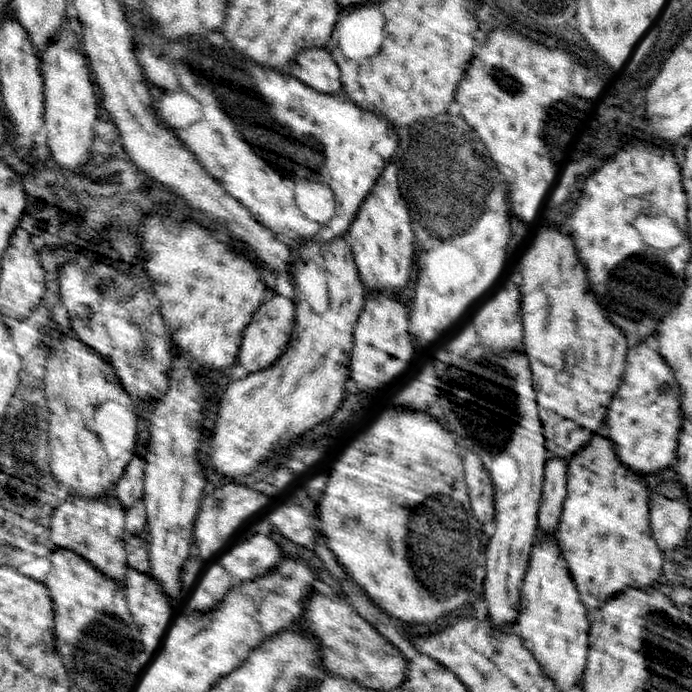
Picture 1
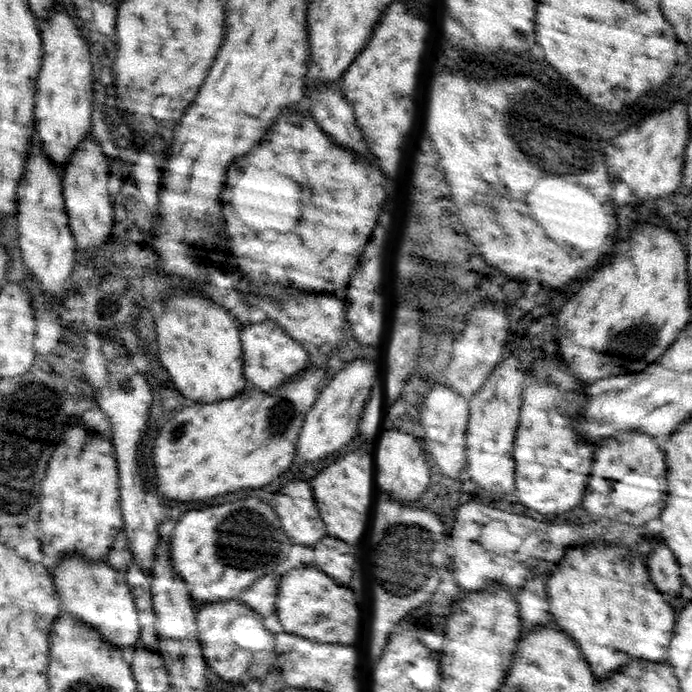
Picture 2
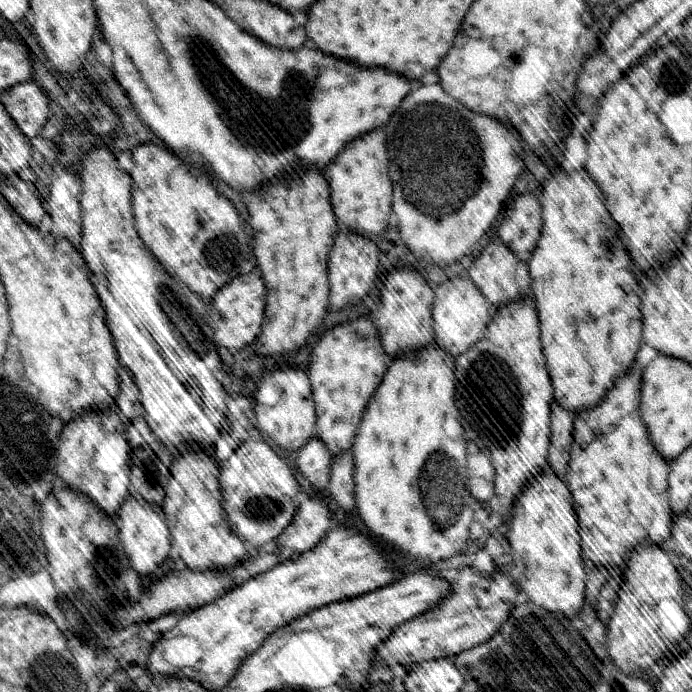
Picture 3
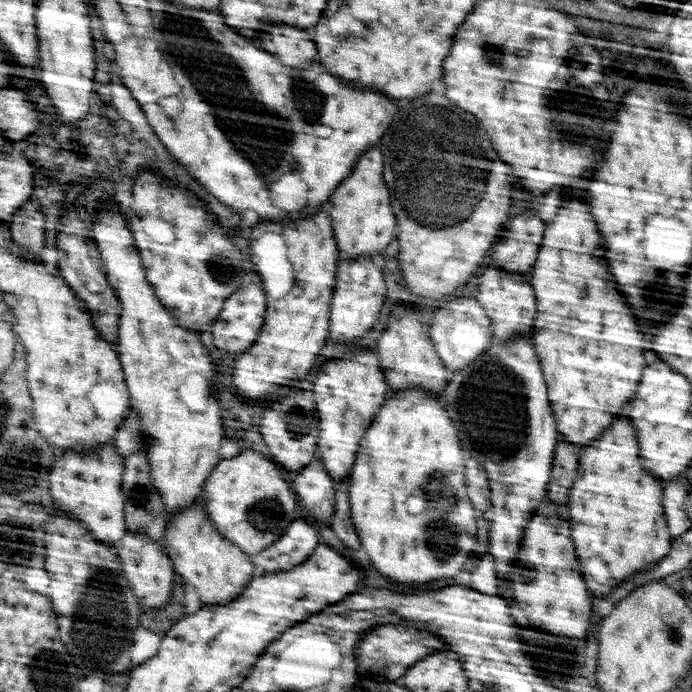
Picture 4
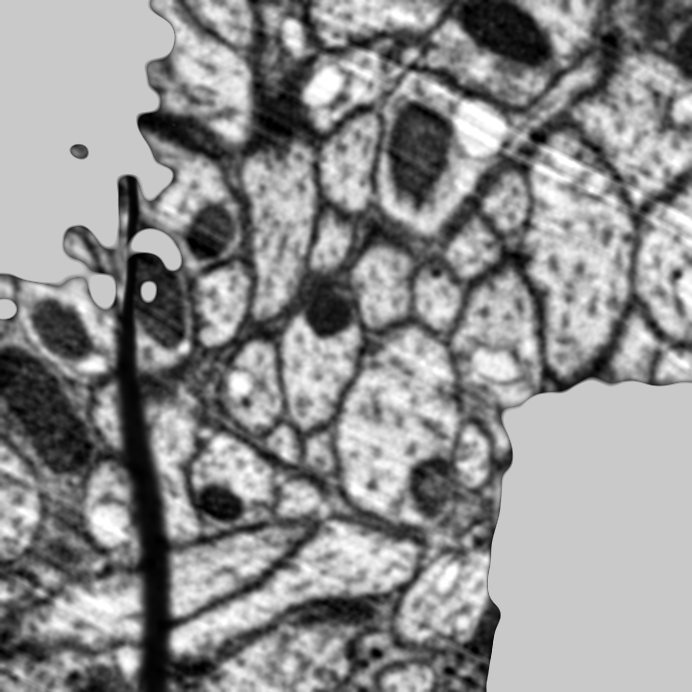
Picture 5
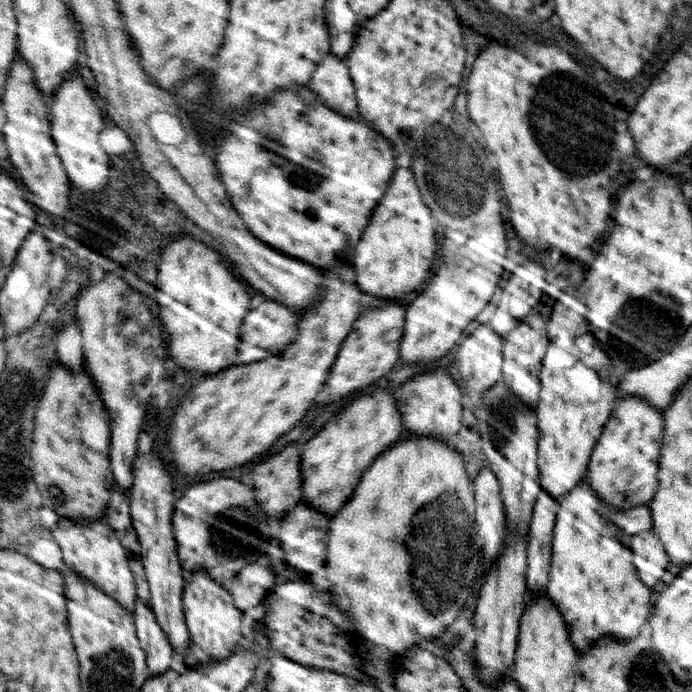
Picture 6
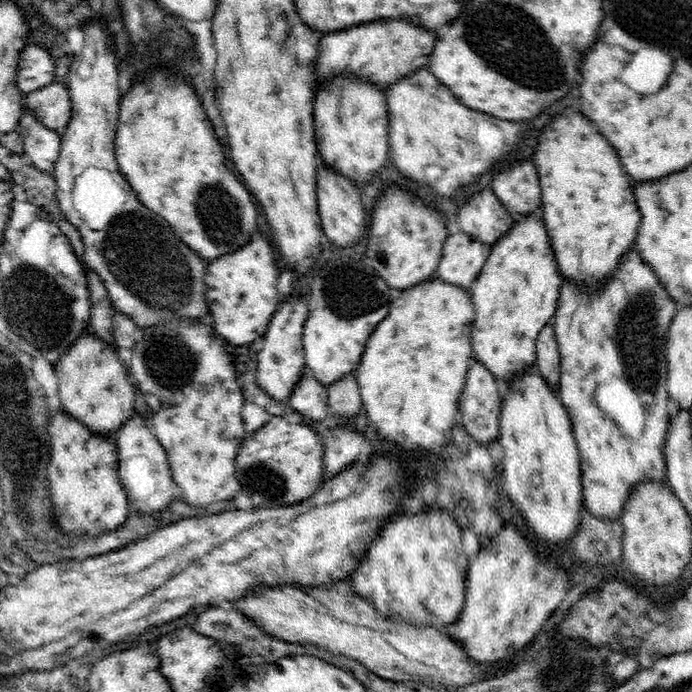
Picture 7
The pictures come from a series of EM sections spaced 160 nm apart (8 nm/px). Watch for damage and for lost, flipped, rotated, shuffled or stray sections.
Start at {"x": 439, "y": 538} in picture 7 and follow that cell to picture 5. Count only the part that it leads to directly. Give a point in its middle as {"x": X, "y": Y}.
{"x": 348, "y": 561}

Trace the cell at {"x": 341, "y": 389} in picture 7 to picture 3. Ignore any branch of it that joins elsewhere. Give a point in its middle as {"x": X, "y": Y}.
{"x": 341, "y": 485}

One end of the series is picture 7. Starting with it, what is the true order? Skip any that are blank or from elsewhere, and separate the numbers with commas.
7, 5, 3, 4, 1, 6, 2

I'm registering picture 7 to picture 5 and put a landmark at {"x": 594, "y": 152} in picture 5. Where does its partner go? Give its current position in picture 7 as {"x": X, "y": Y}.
{"x": 599, "y": 162}

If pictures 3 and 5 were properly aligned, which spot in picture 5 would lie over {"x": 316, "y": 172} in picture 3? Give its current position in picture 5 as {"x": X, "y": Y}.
{"x": 306, "y": 179}

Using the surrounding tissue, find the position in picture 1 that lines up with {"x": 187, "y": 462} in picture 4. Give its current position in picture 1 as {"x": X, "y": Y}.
{"x": 189, "y": 481}

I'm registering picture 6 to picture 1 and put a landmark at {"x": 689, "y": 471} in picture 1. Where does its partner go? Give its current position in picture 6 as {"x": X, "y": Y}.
{"x": 674, "y": 494}

